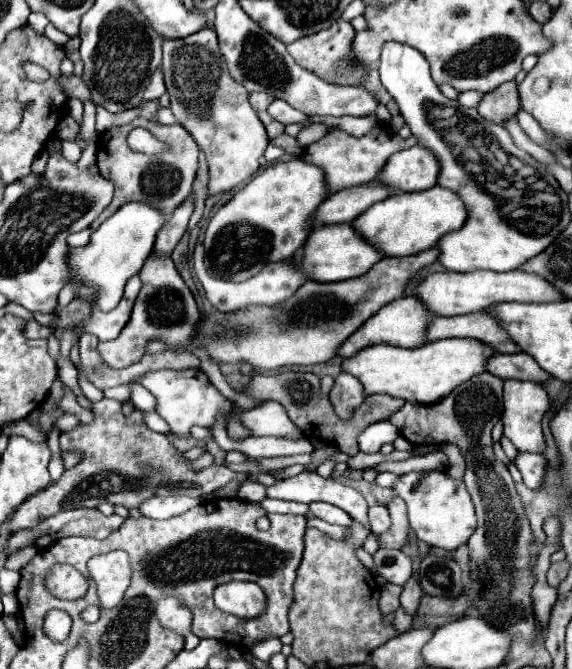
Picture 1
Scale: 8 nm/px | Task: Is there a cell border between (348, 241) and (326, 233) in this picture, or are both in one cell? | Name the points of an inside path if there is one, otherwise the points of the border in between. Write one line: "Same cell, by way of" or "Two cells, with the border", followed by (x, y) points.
Same cell, by way of (348, 248)

